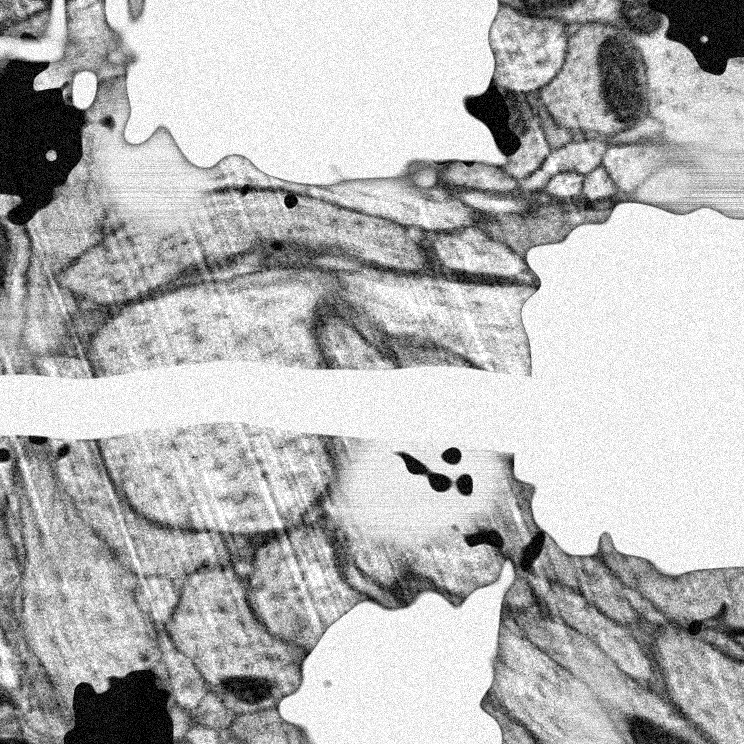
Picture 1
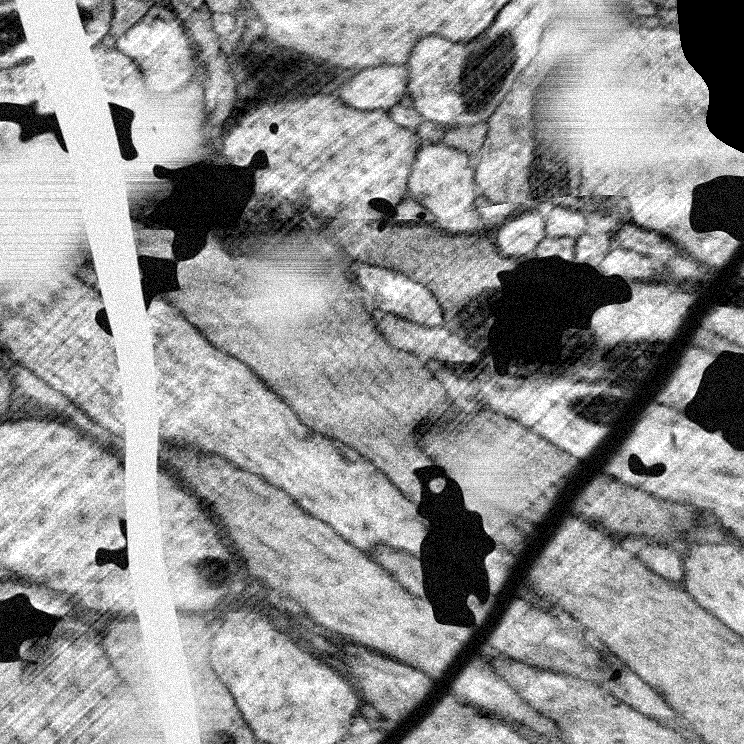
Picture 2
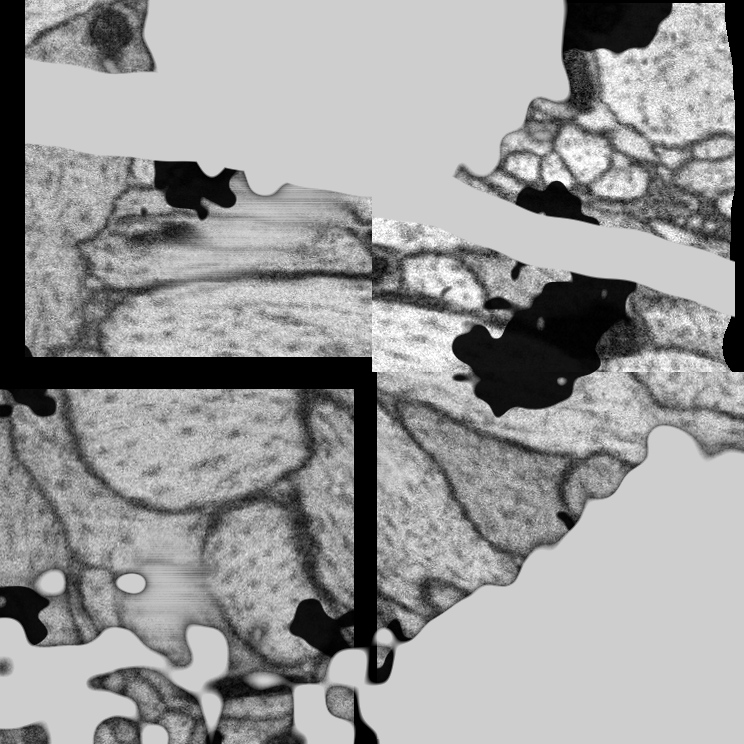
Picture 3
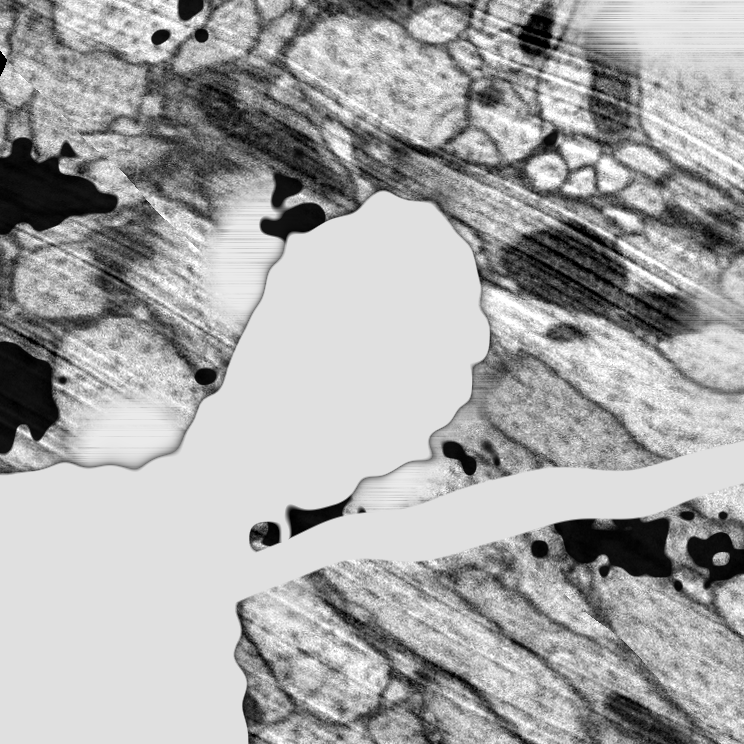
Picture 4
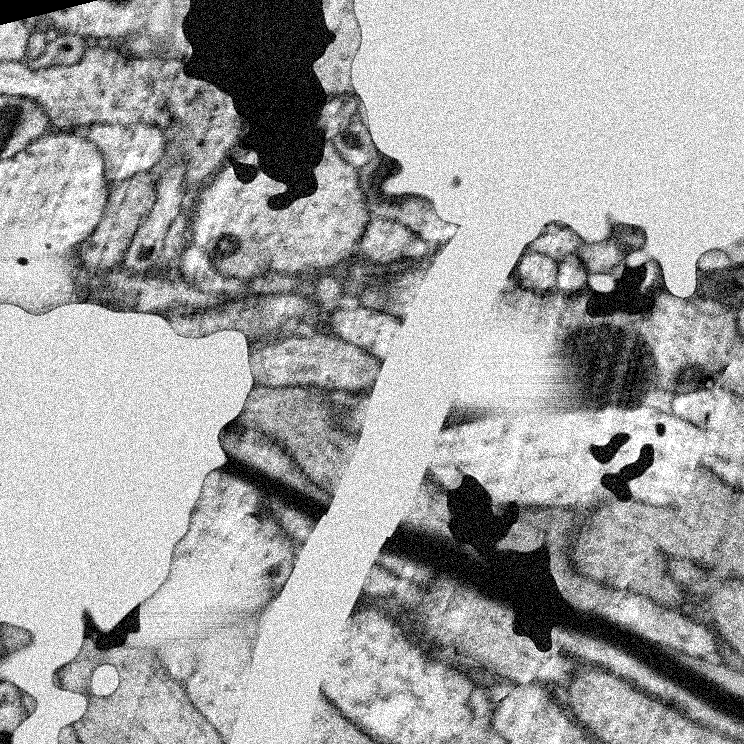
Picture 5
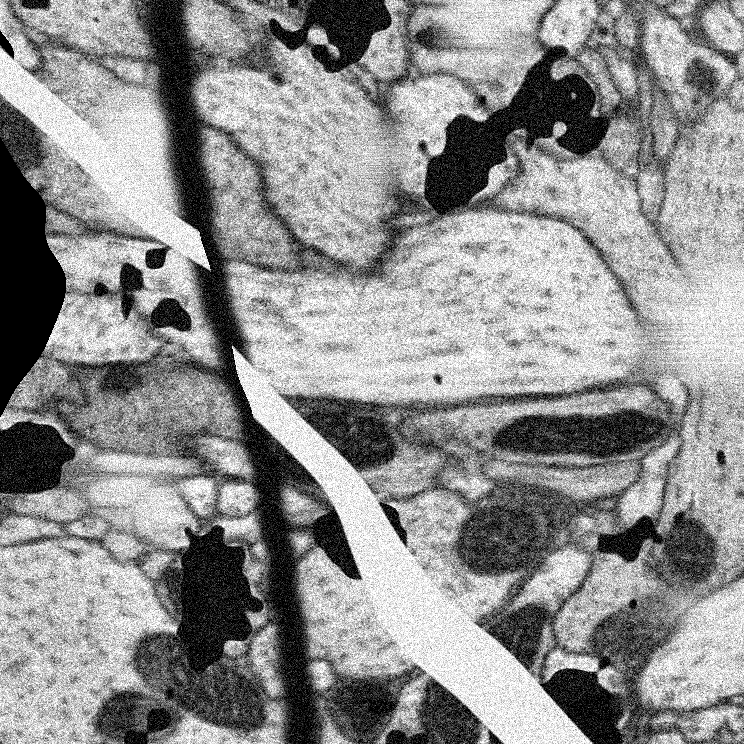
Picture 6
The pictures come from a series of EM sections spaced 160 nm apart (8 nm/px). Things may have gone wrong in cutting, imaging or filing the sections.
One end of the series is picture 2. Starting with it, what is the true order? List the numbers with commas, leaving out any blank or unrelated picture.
2, 4, 5, 1, 3, 6

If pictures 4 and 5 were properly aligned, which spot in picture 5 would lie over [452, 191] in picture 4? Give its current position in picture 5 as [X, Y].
[385, 288]

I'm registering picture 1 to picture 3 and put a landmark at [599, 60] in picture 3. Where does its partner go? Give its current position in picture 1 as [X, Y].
[640, 68]

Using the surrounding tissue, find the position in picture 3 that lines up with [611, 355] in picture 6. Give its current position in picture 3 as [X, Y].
[165, 321]

